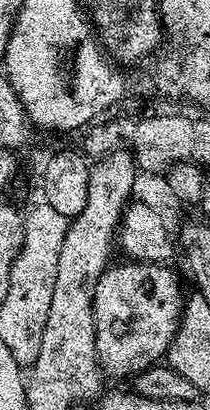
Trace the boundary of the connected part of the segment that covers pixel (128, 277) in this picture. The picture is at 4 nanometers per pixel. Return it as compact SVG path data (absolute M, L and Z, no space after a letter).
M123 262L115 268L104 269L96 283L92 313L96 327L96 358L105 373L112 376L135 377L138 370L151 368L153 363L167 353L168 343L174 338L180 315L184 313L186 292L176 288L176 276L168 272L169 265Z

